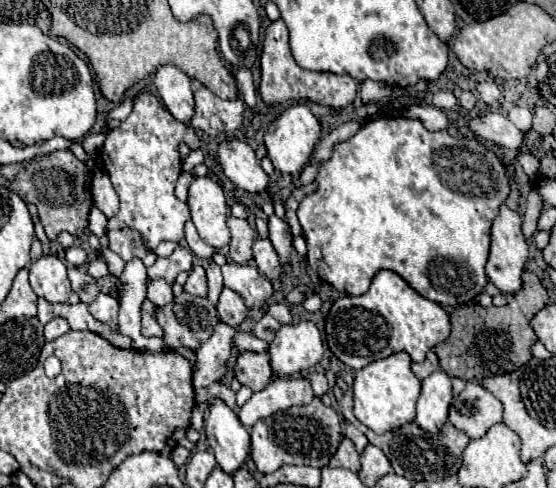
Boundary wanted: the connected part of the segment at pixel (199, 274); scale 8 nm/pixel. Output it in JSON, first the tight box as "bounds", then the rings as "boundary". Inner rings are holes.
{"bounds":[183,264,207,298],"boundary":[[[201,264],[193,266],[183,288],[185,288],[185,292],[195,294],[195,296],[201,296],[201,298],[207,296],[207,276],[205,276],[205,270],[203,270]]]}

